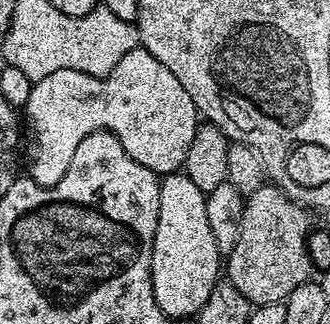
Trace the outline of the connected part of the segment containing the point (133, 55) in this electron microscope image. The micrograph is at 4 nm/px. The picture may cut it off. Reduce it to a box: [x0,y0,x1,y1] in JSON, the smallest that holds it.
[25,45,197,187]

